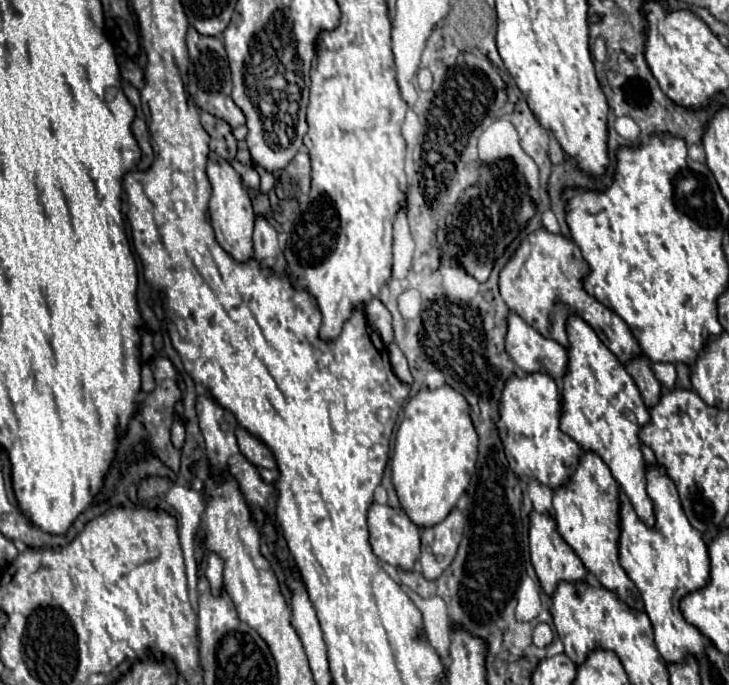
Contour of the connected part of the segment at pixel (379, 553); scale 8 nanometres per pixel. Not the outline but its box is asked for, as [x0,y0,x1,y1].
[366,503,420,571]

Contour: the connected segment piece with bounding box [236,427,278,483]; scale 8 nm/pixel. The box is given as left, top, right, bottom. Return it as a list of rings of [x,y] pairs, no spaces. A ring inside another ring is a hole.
[[[236,427],[236,441],[238,441],[240,453],[260,473],[260,479],[266,483],[274,483],[274,479],[278,477],[278,469],[276,469],[276,463],[274,463],[270,449],[262,441],[252,437],[244,427]]]

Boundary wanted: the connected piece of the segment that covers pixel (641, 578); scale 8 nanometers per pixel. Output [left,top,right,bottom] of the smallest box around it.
[620,467,712,663]

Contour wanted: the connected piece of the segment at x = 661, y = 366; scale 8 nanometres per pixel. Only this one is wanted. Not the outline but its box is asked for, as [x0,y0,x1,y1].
[652,363,676,391]

